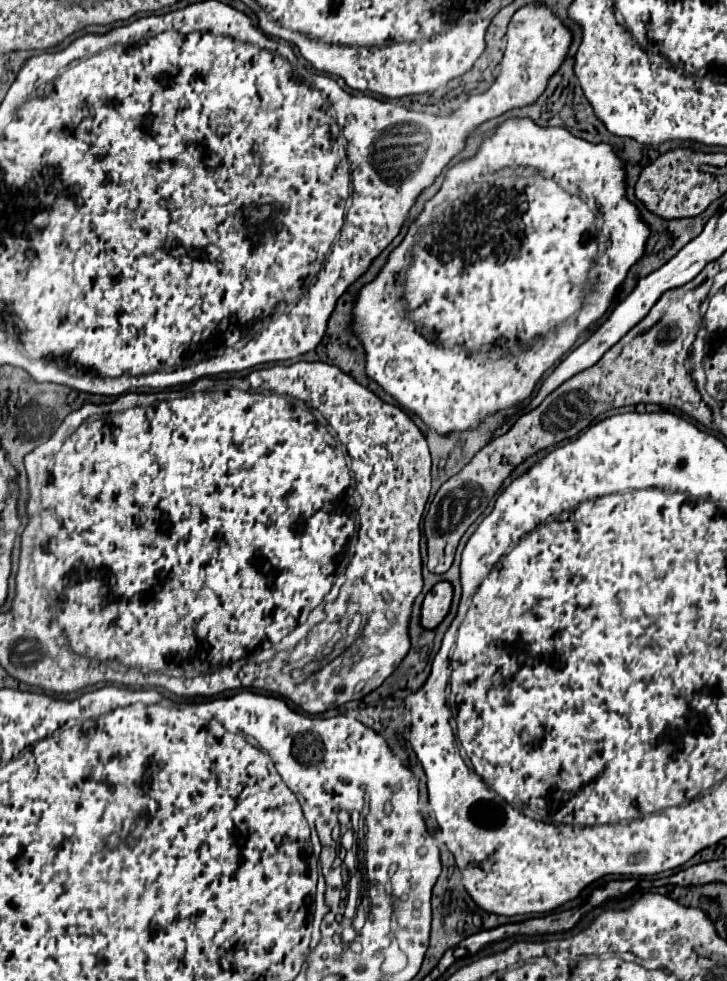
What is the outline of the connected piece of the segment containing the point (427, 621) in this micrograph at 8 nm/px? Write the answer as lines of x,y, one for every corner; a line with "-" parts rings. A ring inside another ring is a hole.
438,582
424,598
420,612
420,626
426,630
434,630
444,616
448,614
452,604
452,586
448,582

